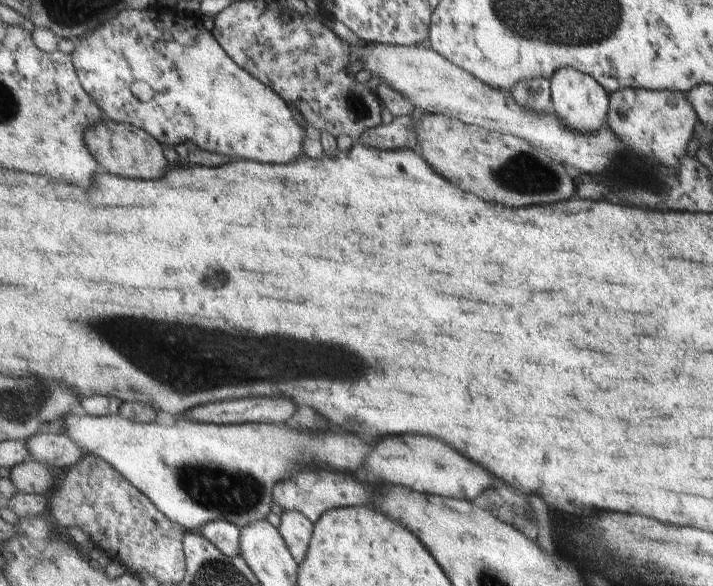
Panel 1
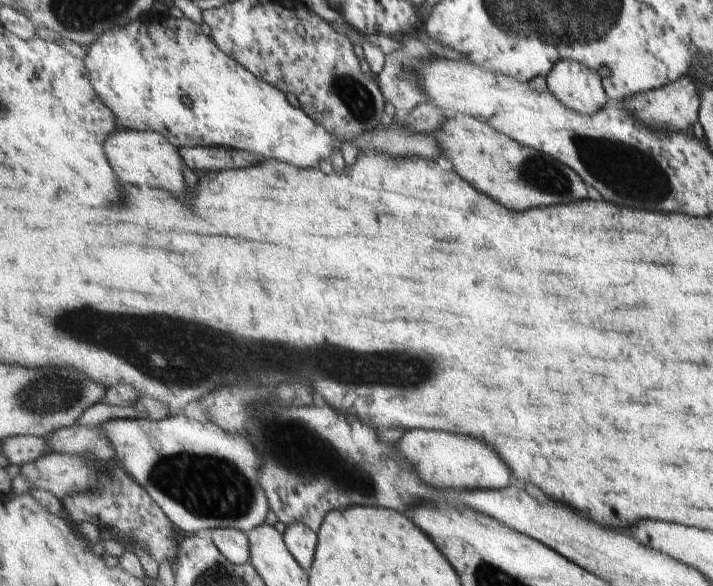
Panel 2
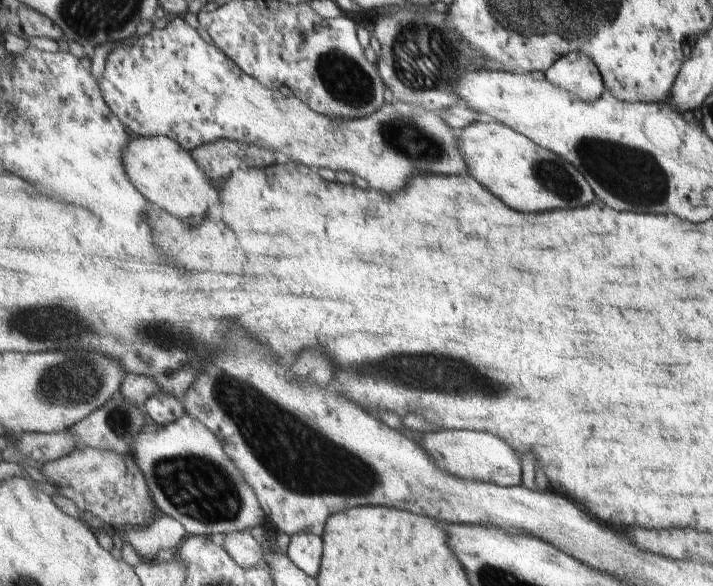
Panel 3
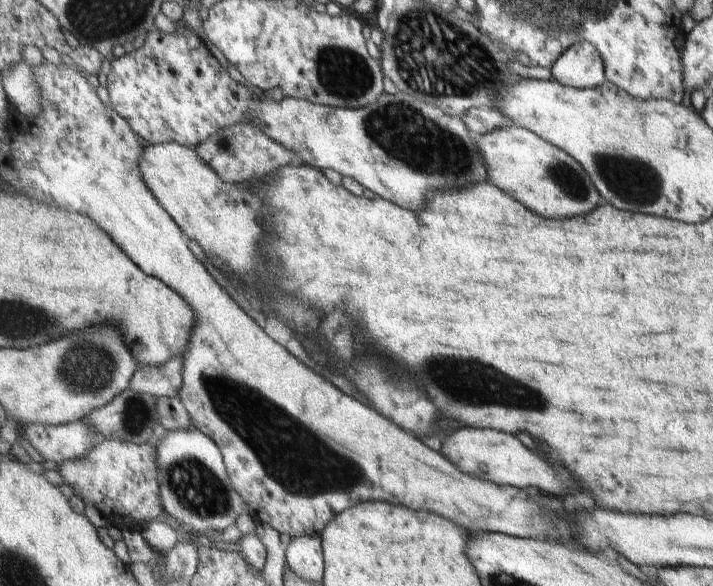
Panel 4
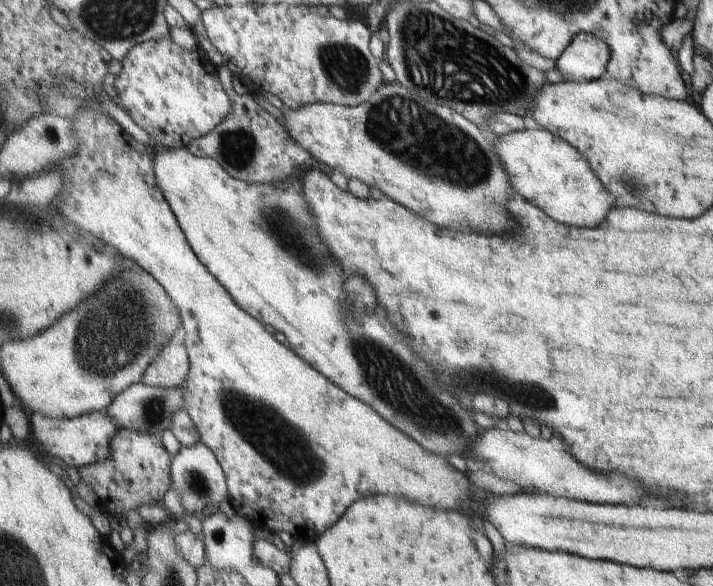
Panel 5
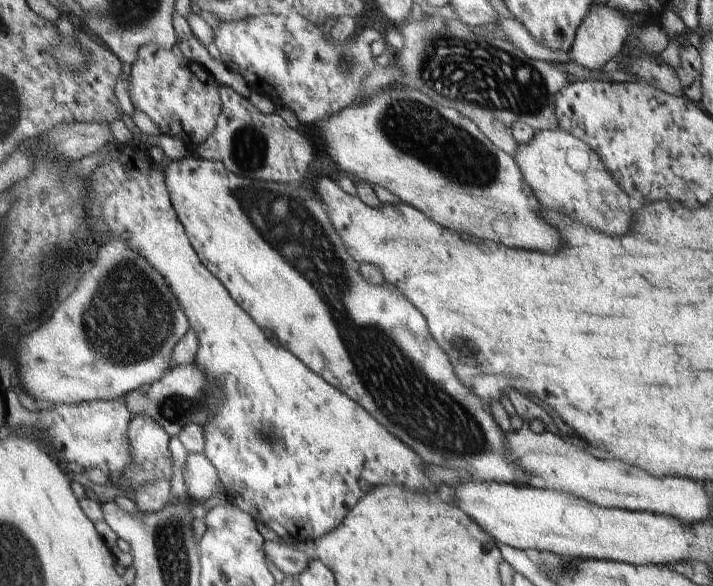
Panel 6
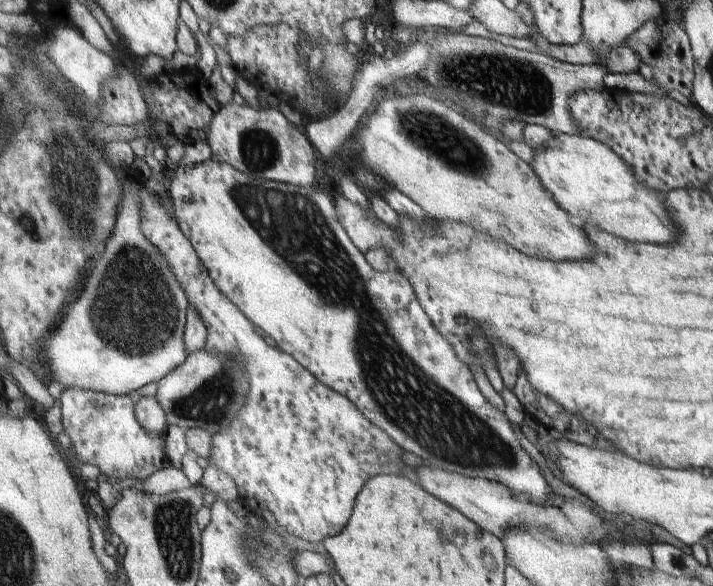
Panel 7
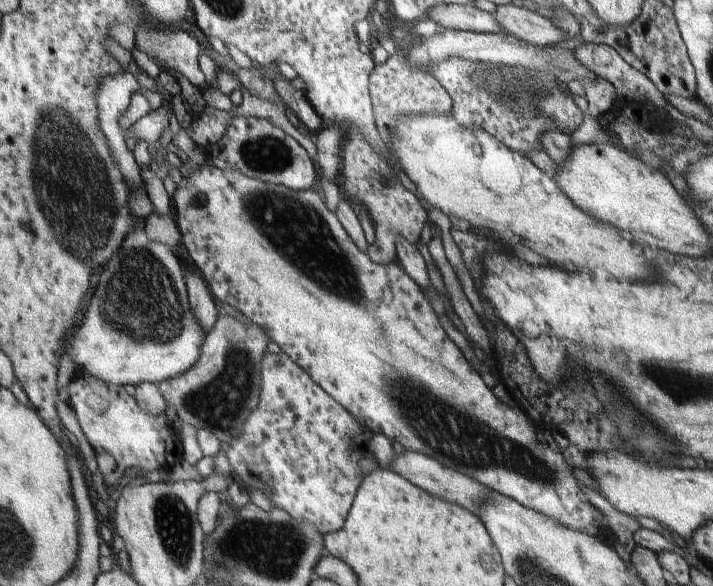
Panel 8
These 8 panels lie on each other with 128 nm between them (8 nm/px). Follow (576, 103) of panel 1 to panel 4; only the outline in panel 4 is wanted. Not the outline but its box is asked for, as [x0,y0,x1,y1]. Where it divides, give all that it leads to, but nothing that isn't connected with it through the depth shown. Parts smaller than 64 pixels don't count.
[550,42,607,88]

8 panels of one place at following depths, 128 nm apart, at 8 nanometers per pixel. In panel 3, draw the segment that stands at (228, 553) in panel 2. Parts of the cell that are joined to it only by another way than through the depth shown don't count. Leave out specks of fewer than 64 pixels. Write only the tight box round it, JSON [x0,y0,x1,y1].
[222,531,264,569]

